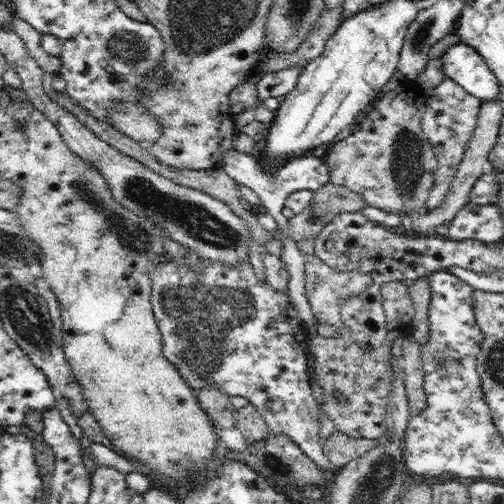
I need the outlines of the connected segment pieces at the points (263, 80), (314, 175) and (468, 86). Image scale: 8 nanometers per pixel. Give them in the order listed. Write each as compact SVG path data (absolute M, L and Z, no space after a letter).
M296 65L283 68L278 72L262 72L260 80L257 82L257 91L260 104L264 103L266 98L284 98L291 90L294 90L296 82L304 66Z
M234 148L230 149L222 158L219 164L236 182L248 186L256 192L262 206L267 210L267 216L272 217L277 223L277 229L288 232L288 221L282 215L285 207L285 200L289 194L296 191L318 190L324 184L330 182L330 171L327 161L324 158L316 157L311 154L294 157L283 166L272 168L260 158L254 158L250 152L242 152Z
M462 42L452 44L441 57L445 77L458 83L468 94L486 101L498 97L498 79L474 47Z

